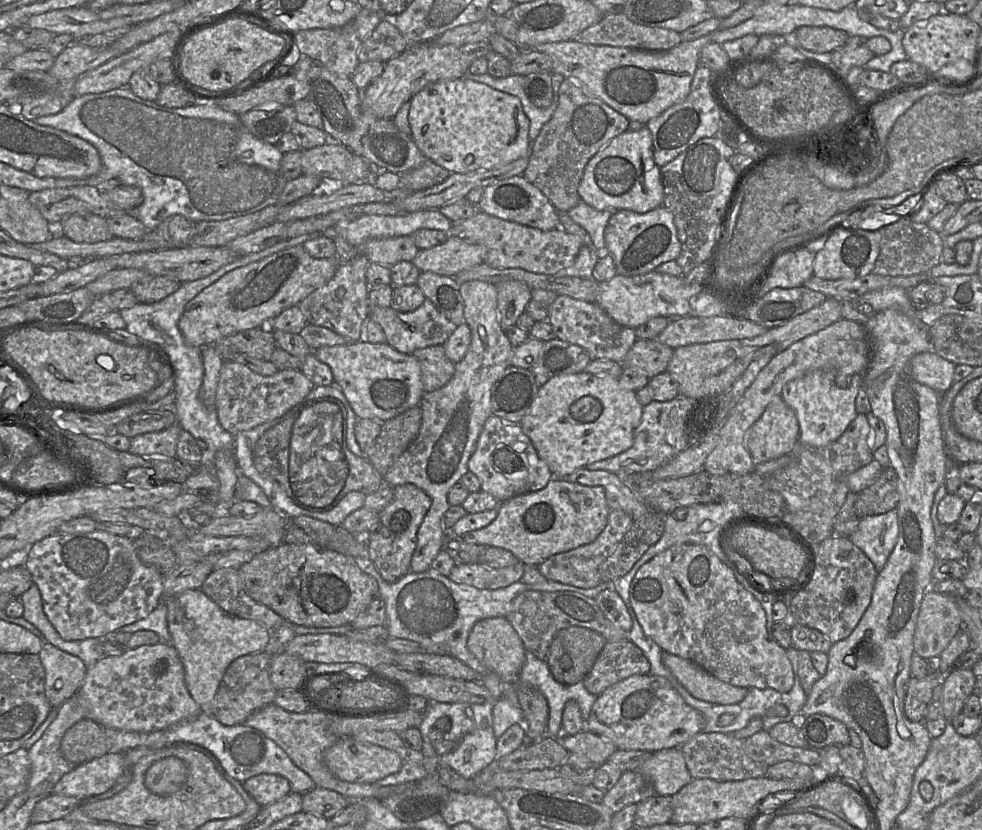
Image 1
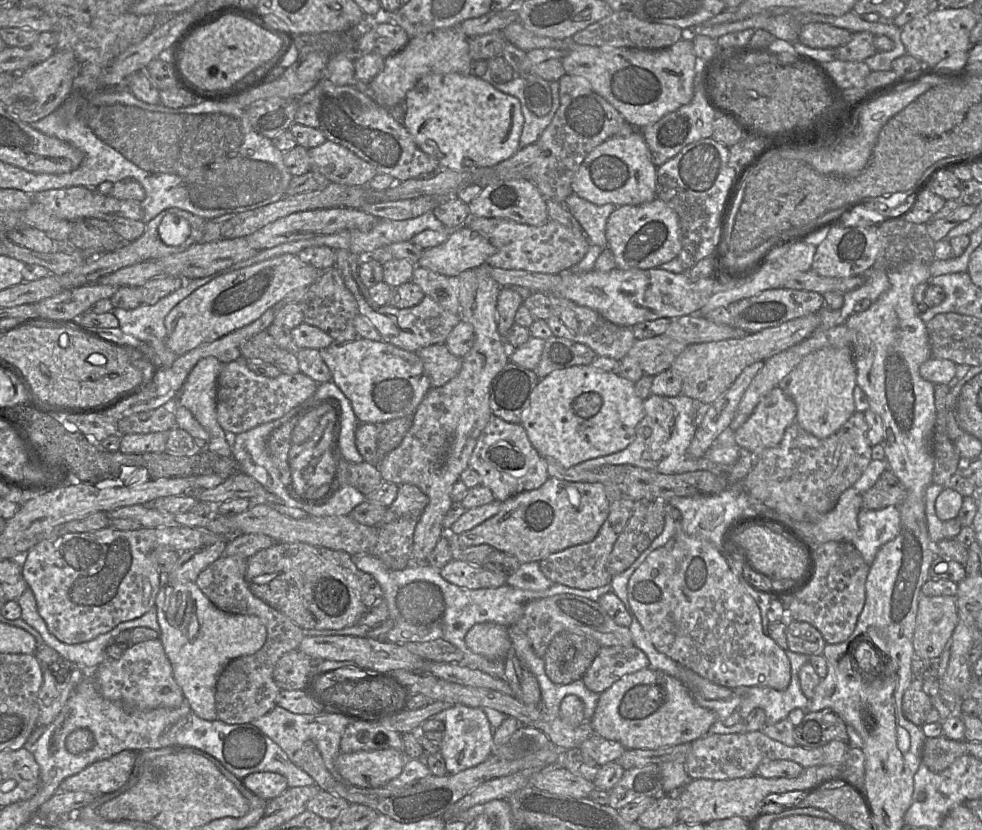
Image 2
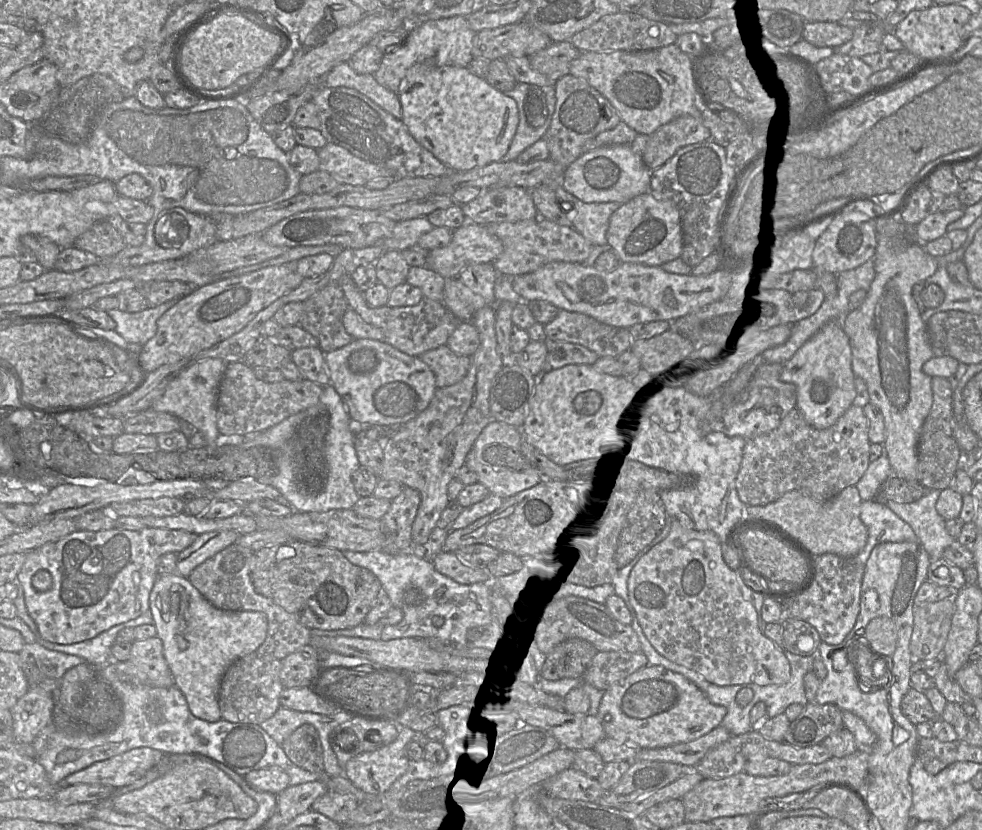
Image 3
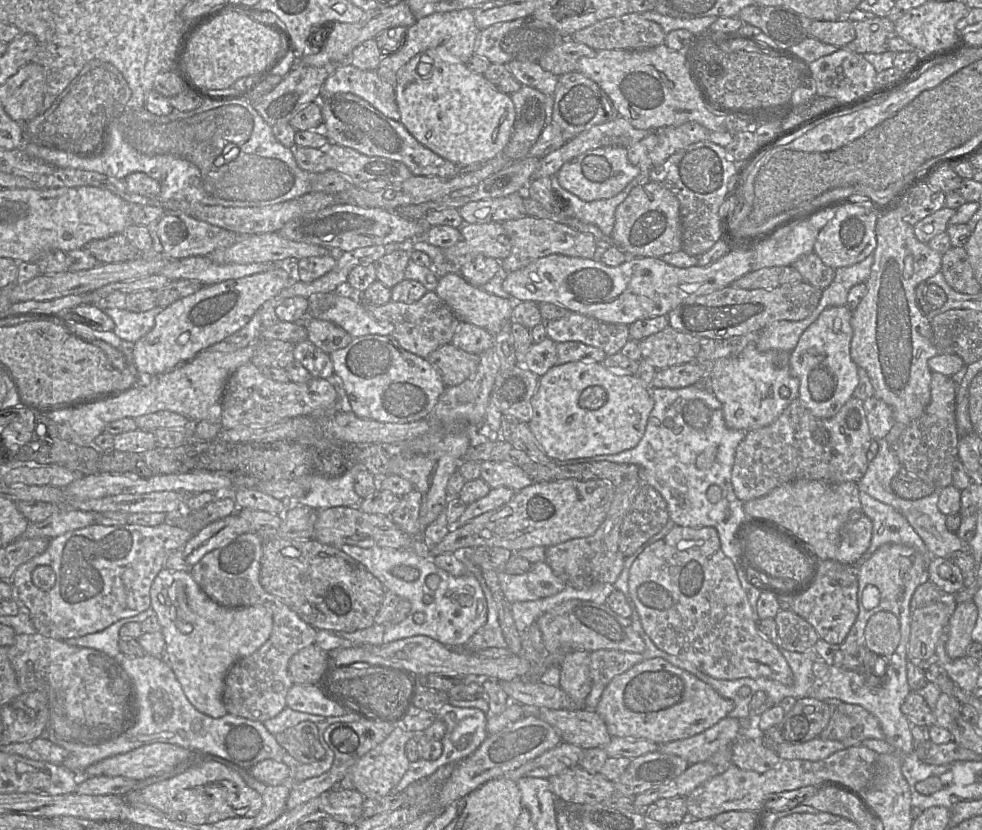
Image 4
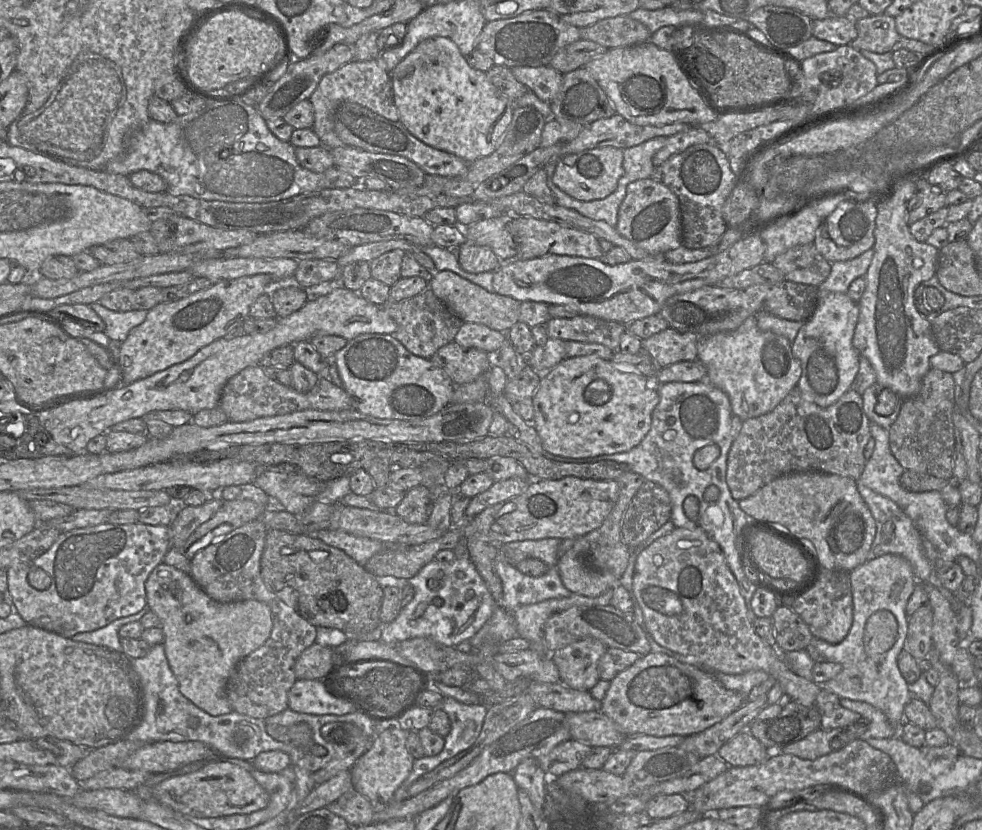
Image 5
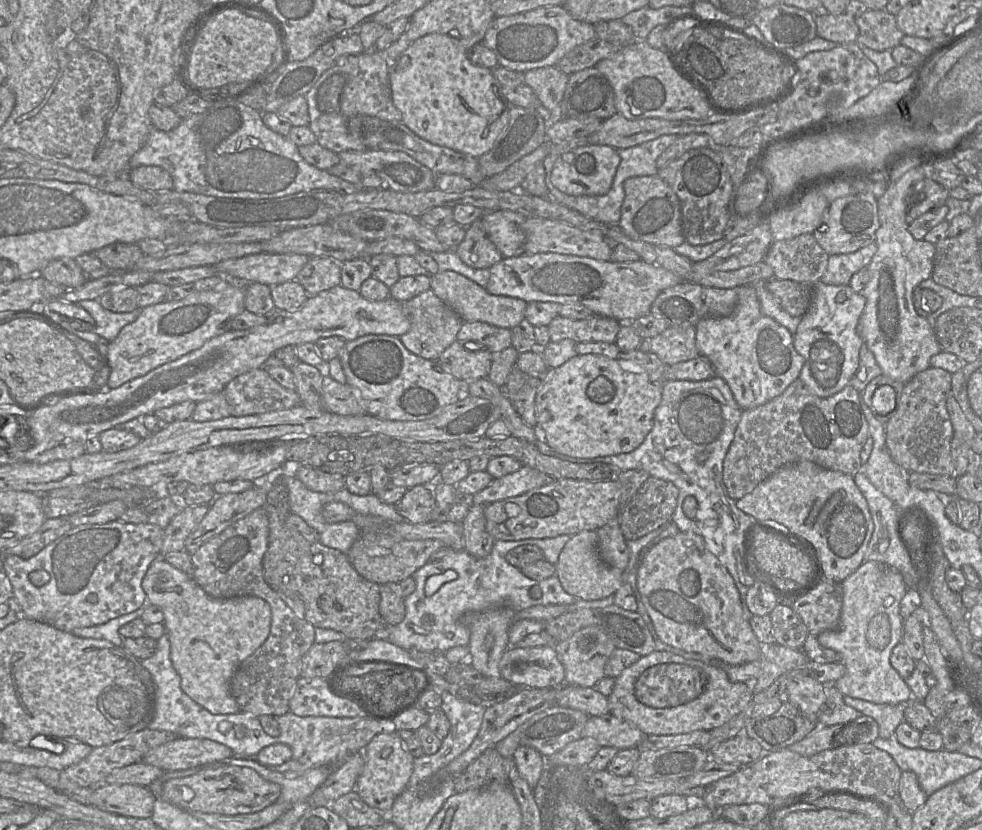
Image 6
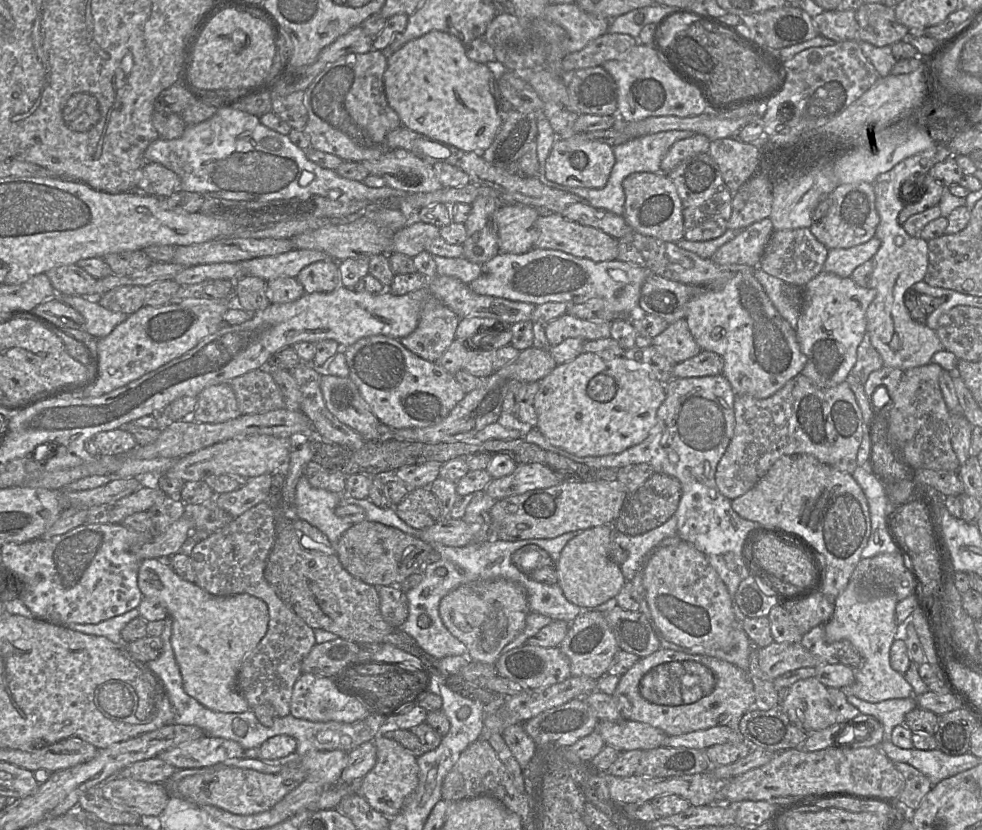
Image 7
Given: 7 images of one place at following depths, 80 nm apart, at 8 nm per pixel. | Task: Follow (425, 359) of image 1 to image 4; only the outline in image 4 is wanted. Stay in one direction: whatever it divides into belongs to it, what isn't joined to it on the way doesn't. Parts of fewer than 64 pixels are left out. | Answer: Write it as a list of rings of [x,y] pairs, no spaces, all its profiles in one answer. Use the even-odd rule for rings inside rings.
[[[452,343],[439,347],[426,359],[438,370],[446,387],[459,385],[474,376],[480,363],[480,355],[465,352]]]

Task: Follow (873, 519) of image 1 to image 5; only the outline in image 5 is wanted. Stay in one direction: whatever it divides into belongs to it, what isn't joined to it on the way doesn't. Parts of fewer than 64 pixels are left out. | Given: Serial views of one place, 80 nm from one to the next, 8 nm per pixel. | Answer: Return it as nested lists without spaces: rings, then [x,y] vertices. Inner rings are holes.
[[[856,480],[857,490],[865,503],[876,523],[876,533],[867,560],[880,557],[885,554],[896,554],[902,556],[911,564],[915,578],[918,582],[927,582],[932,574],[932,566],[926,557],[923,537],[914,526],[912,520],[899,508],[899,506],[881,494],[878,494]]]

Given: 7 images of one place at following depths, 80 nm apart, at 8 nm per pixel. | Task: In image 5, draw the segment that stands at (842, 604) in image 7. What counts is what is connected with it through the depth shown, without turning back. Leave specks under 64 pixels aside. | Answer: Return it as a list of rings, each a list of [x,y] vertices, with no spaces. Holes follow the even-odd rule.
[[[885,554],[865,561],[850,572],[850,580],[853,597],[853,622],[849,633],[838,644],[831,644],[816,637],[810,643],[823,654],[827,662],[839,663],[842,666],[839,674],[820,686],[822,689],[837,694],[840,698],[864,701],[878,708],[893,725],[898,727],[899,733],[899,727],[905,721],[904,708],[912,699],[912,693],[898,668],[897,658],[904,649],[908,632],[907,602],[918,581],[908,560],[896,554]]]

